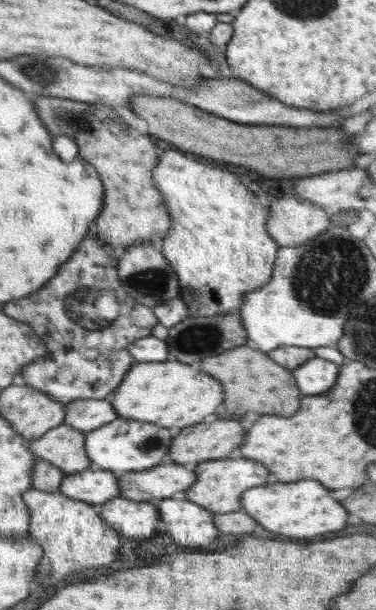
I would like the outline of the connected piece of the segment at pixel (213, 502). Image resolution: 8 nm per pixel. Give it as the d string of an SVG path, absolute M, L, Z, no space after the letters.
M225 458L220 460L203 461L195 465L197 481L189 489L180 494L183 499L211 510L215 514L237 511L241 508L241 497L247 489L265 486L272 482L273 477L266 465L247 458Z

